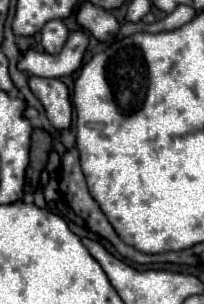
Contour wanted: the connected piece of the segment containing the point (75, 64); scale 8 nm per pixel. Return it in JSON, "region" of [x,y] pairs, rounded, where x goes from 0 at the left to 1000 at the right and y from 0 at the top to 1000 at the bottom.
{"region":[[[387,99],[387,105],[338,118],[338,132],[309,151],[309,164],[289,178],[270,178],[270,184],[142,158],[103,184],[83,224],[103,237],[142,237],[142,243],[172,243],[172,250],[201,250],[201,257],[309,257],[309,250],[338,250],[397,217],[426,138],[436,138],[426,112]]]}

